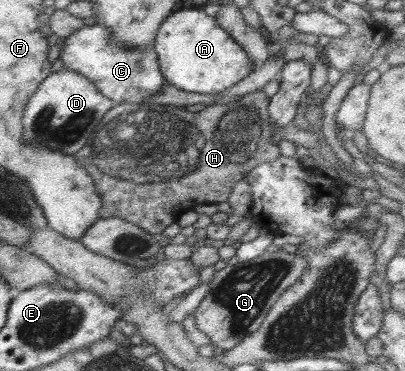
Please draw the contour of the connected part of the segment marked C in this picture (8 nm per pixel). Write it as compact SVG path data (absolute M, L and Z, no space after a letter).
M92 22L83 25L65 39L58 59L63 62L63 68L87 78L91 84L95 84L99 94L115 104L148 102L167 83L153 47L145 50L121 50L109 38L109 28Z

